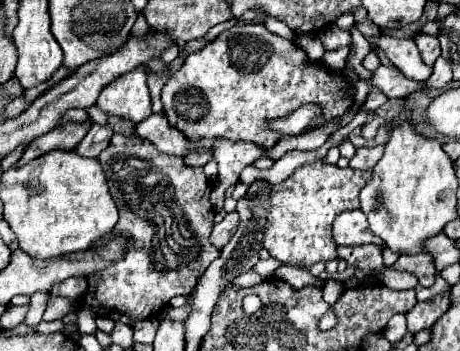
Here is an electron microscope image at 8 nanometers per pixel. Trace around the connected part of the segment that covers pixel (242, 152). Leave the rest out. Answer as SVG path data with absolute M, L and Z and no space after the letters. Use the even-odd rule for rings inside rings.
M226 139L214 141L214 159L218 161L220 167L218 183L214 185L212 191L212 205L216 209L222 209L224 193L230 185L236 185L238 173L246 165L252 165L254 159L258 159L262 153L264 153L262 147L248 145L244 141L226 141Z

